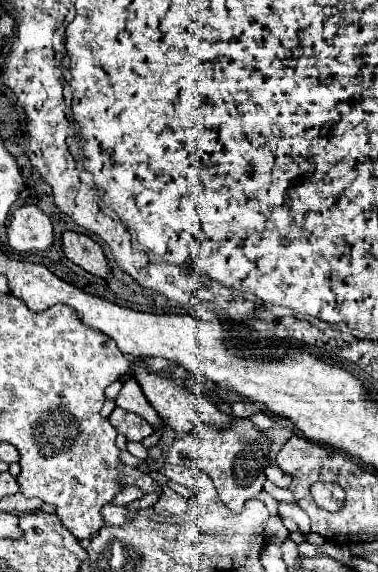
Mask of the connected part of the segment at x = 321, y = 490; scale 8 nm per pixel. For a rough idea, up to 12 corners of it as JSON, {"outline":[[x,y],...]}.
{"outline":[[332,483],[312,485],[318,507],[338,511],[344,503],[344,489]]}

